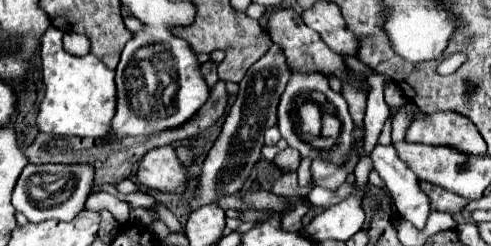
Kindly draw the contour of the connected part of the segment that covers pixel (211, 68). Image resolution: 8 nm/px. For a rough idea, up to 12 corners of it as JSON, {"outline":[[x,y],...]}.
{"outline":[[205,62],[201,66],[203,78],[209,86],[219,82],[217,64]]}

